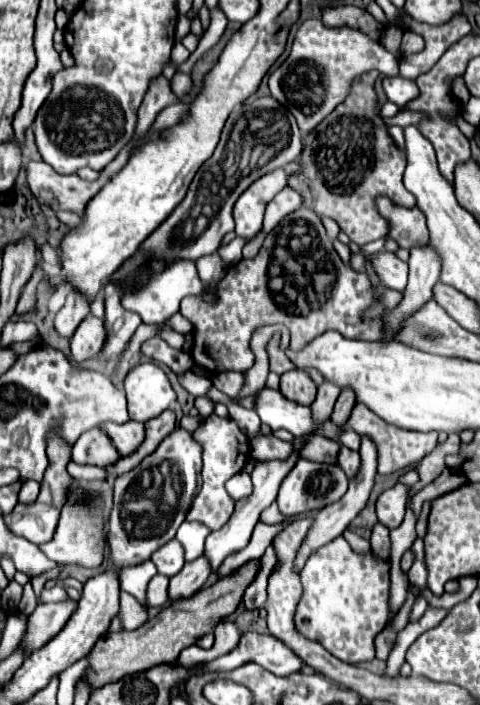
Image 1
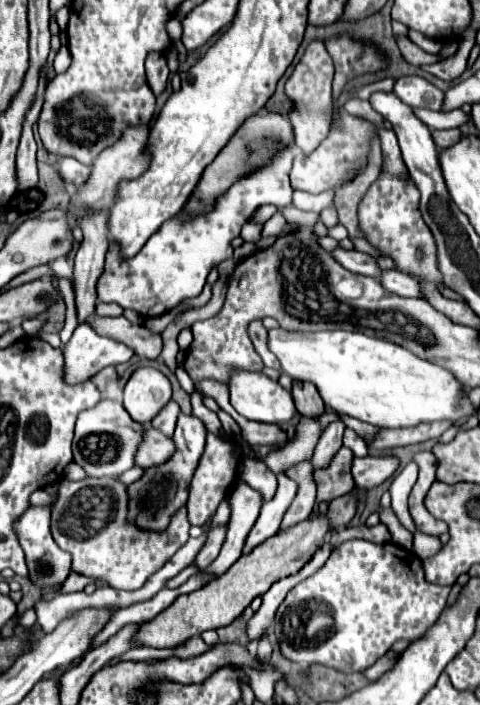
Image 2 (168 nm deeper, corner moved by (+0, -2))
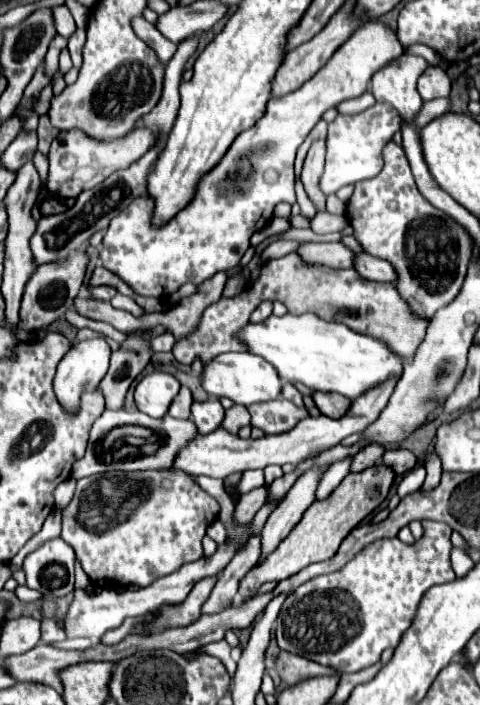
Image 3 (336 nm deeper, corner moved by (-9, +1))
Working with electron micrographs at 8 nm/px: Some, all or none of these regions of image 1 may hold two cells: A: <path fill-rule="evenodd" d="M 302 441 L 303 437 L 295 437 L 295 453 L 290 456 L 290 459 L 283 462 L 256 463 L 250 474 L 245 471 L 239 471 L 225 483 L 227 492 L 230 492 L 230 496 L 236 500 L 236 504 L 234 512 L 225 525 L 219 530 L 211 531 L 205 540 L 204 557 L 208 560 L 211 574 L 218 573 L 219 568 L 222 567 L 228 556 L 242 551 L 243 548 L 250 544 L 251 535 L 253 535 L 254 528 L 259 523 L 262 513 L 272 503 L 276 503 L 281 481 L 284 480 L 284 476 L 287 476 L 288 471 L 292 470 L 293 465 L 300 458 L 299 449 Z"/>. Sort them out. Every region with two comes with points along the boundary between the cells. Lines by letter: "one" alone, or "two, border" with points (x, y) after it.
A: two, border (250, 474), (251, 491), (236, 500)

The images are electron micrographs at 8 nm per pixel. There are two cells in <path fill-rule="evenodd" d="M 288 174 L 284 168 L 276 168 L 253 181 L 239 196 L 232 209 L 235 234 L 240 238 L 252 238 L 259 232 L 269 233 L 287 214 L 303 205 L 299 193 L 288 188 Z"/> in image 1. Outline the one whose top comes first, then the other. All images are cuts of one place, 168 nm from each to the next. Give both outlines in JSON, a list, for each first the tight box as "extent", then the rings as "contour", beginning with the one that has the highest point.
[{"extent":[232,168,288,238],"contour":[[[276,168],[257,178],[242,192],[232,209],[236,236],[252,238],[260,232],[267,204],[288,187],[287,182],[284,168]]]},{"extent":[260,187,303,232],"contour":[[[285,187],[280,194],[277,194],[267,204],[260,232],[271,232],[277,227],[277,223],[282,218],[294,212],[296,208],[300,208],[301,205],[303,205],[303,201],[300,199],[299,193],[295,193],[295,190],[292,190],[292,188]]]}]

